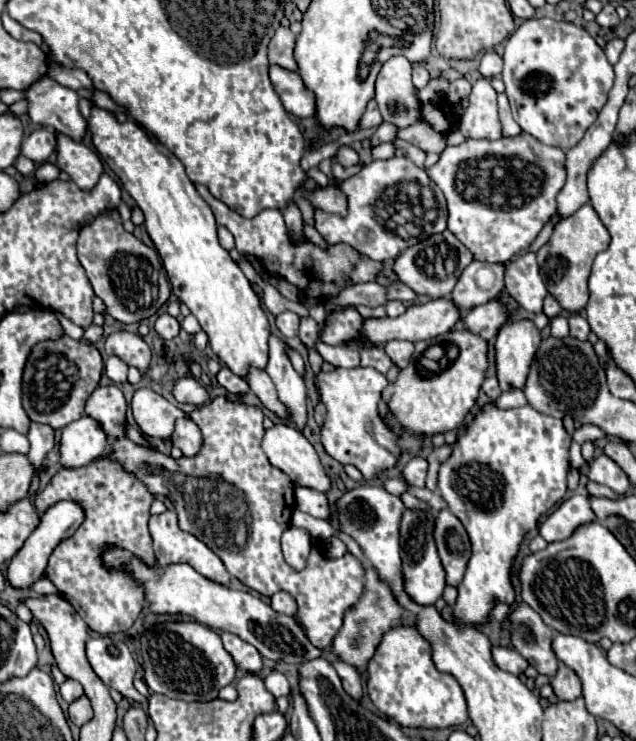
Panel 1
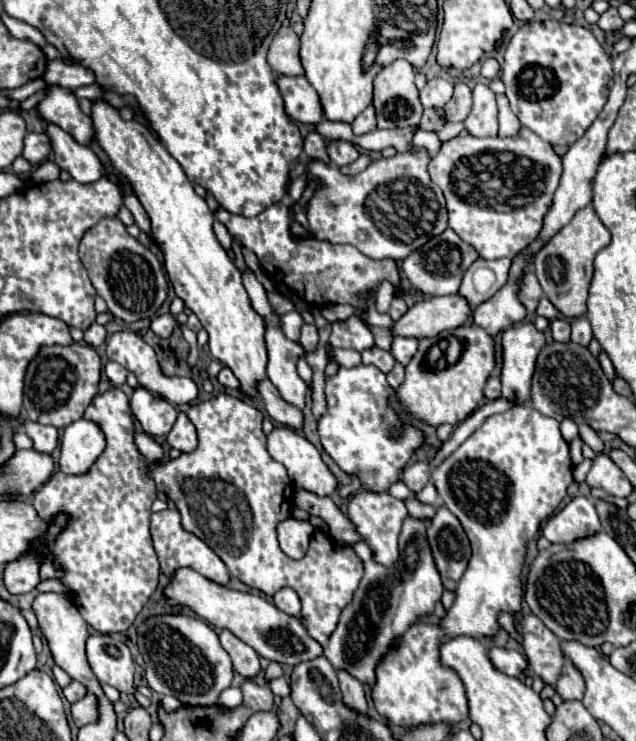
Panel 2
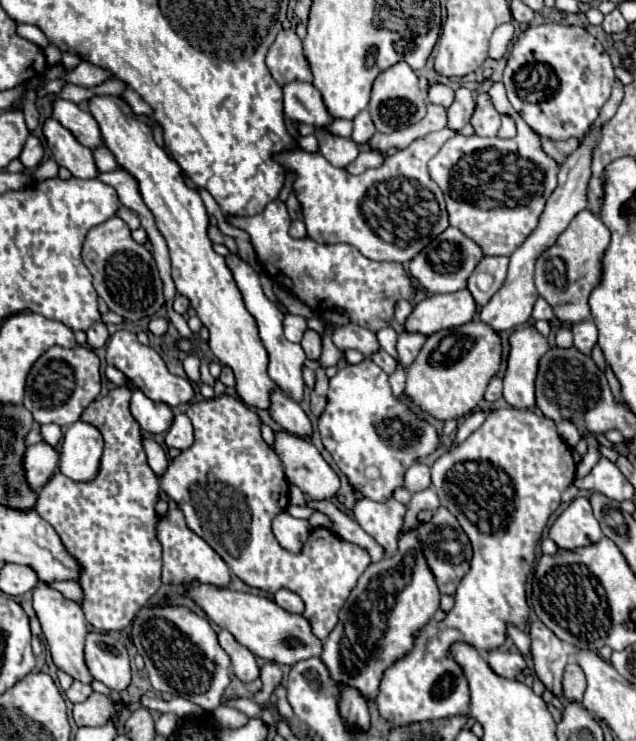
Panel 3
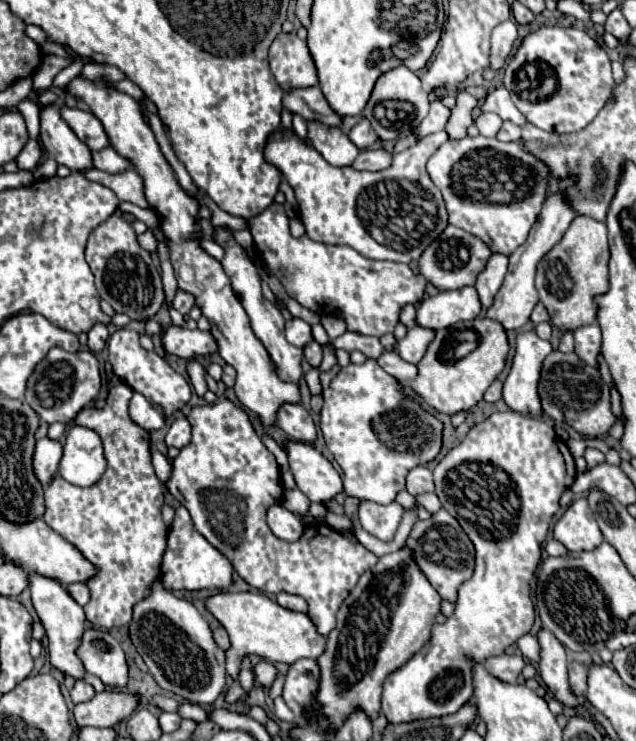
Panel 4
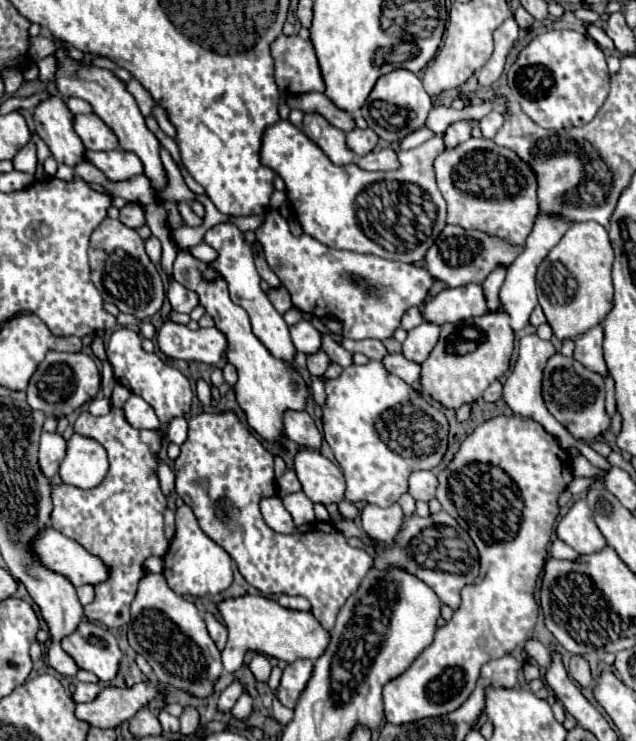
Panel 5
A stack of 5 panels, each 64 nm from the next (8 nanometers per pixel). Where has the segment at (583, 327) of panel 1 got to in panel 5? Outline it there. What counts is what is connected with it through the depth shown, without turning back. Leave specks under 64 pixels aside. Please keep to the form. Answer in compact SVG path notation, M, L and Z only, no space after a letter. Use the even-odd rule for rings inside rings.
M594 326L592 330L588 330L582 338L576 340L576 350L574 350L574 358L584 364L590 372L600 374L602 378L608 374L604 356L602 356L602 326Z

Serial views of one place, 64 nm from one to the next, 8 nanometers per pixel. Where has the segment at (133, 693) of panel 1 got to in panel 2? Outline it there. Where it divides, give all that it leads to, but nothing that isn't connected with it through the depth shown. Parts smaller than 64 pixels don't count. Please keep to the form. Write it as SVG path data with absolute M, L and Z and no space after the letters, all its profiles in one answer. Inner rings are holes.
M92 634L86 642L86 656L100 684L110 684L120 692L133 694L144 708L152 704L152 700L132 686L134 660L124 642L114 640L108 634Z

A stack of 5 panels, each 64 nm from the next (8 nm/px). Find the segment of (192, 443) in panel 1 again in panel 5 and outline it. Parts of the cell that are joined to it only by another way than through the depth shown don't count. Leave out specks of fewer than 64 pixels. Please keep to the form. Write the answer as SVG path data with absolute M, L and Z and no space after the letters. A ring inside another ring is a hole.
M172 418L170 426L168 426L168 440L174 442L174 444L184 444L188 436L188 424L186 424L186 418Z

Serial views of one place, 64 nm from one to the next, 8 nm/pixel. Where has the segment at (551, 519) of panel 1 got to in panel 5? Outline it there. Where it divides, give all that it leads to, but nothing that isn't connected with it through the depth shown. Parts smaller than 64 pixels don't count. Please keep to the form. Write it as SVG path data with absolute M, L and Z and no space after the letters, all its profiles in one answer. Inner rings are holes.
M576 500L572 504L568 514L560 520L556 534L580 554L598 552L608 544L592 518L592 510L584 500Z

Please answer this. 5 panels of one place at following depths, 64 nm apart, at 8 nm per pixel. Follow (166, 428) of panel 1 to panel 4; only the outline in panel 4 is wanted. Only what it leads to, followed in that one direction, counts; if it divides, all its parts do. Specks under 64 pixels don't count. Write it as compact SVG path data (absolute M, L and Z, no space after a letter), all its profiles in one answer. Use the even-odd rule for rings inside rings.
M134 392L130 404L128 404L128 412L132 422L136 422L140 428L144 430L160 430L166 422L162 408L150 404L142 394Z

